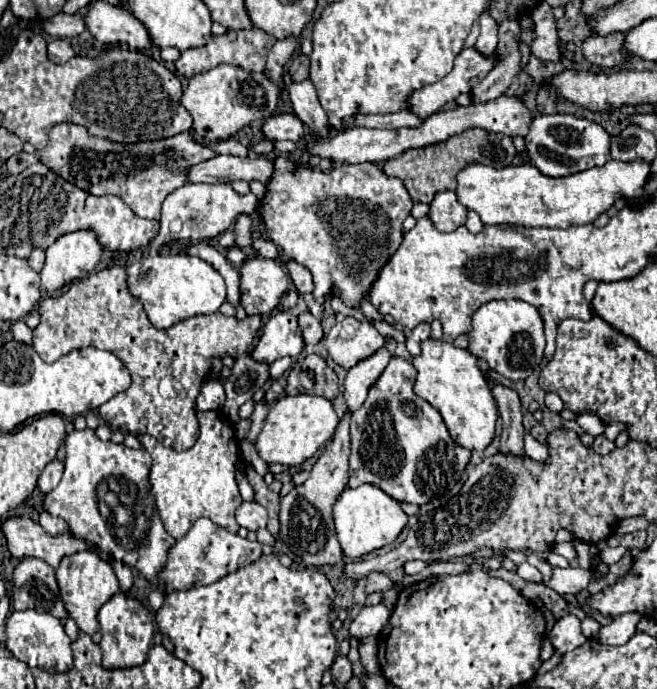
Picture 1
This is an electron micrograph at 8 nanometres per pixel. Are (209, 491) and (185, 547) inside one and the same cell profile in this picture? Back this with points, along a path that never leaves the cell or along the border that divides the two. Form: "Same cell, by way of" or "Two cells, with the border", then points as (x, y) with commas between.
Two cells, with the border (176, 539), (182, 538), (190, 530), (192, 524), (198, 518), (203, 517), (209, 518), (214, 524), (225, 528), (228, 532), (238, 533)

